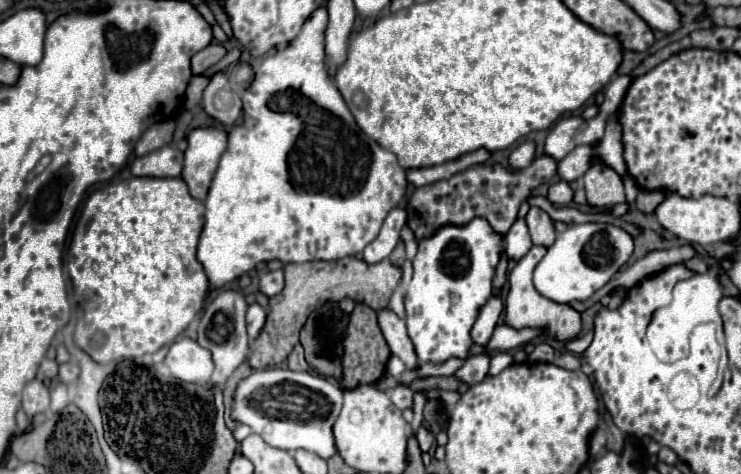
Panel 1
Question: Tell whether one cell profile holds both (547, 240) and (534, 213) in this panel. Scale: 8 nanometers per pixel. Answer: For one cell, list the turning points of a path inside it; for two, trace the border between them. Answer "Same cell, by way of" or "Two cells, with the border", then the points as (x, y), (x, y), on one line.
Same cell, by way of (534, 231)

